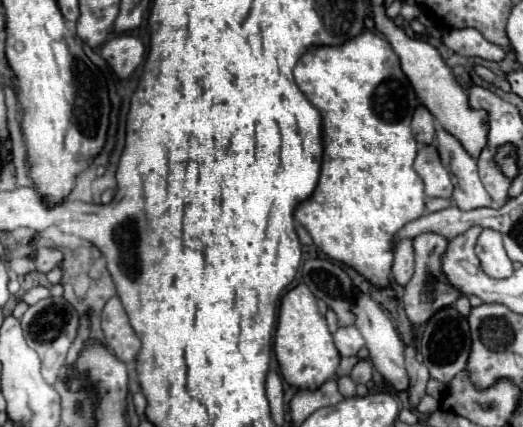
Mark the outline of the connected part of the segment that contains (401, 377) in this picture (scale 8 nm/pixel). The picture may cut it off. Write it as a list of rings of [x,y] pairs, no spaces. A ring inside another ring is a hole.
[[[354,288],[354,294],[358,294],[358,298],[354,298],[354,316],[356,316],[356,326],[360,330],[360,334],[366,340],[366,346],[370,350],[370,360],[374,364],[374,368],[396,388],[396,390],[406,390],[408,388],[408,374],[404,370],[404,342],[398,338],[396,328],[392,326],[390,318],[386,316],[386,312],[382,310],[382,306],[378,302],[374,302],[368,294],[362,294],[358,288]]]

